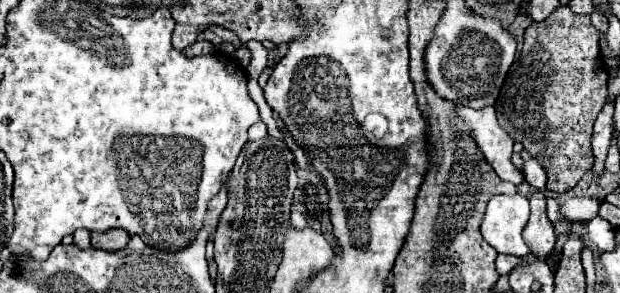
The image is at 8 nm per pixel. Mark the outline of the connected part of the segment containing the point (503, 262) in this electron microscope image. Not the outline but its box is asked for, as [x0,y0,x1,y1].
[497,253,521,275]

